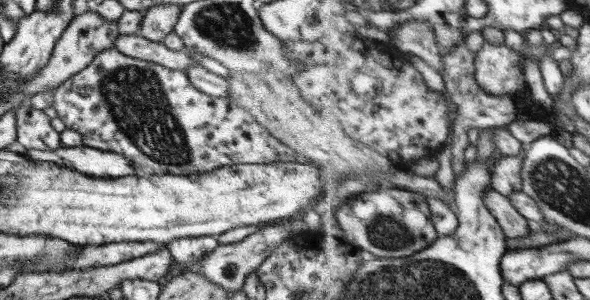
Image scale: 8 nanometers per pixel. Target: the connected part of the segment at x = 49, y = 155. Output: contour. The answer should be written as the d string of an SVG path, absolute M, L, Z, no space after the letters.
M88 146L60 147L55 150L38 150L26 148L23 152L32 161L50 161L62 167L70 167L72 171L100 177L100 179L116 179L136 175L134 165L126 157L110 151L102 151Z

